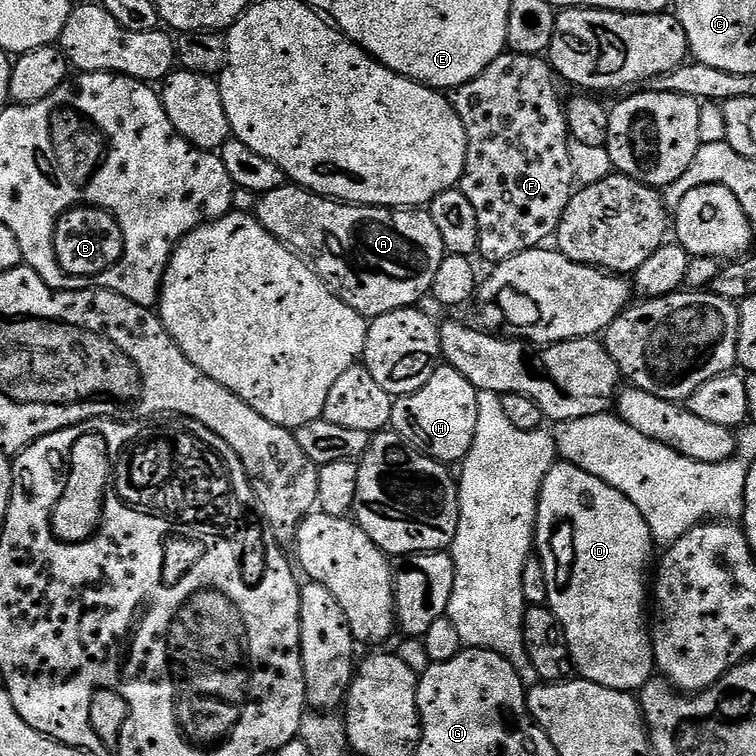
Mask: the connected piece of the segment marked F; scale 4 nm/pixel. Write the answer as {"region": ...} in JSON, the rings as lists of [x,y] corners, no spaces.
{"region":[[[505,51],[503,56],[490,62],[488,69],[482,74],[478,74],[478,78],[466,82],[461,88],[457,88],[451,93],[452,105],[458,118],[462,118],[462,126],[466,130],[466,138],[468,139],[466,166],[458,187],[462,194],[466,194],[466,199],[474,205],[474,214],[478,214],[478,256],[479,259],[489,260],[489,265],[501,264],[504,260],[514,258],[514,254],[522,254],[526,250],[541,247],[545,242],[551,241],[562,222],[562,214],[566,214],[566,206],[572,201],[576,179],[574,178],[574,170],[570,166],[568,113],[565,101],[560,101],[560,92],[556,89],[556,84],[558,85],[557,77],[547,59]]]}

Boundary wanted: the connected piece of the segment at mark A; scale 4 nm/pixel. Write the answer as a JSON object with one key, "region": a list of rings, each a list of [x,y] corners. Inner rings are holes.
{"region":[[[291,182],[278,190],[263,193],[257,200],[260,201],[254,215],[261,226],[309,261],[324,285],[358,315],[375,318],[399,308],[411,308],[431,293],[434,274],[438,274],[438,266],[442,266],[446,255],[442,234],[438,234],[438,226],[434,226],[431,211],[345,204]]]}

